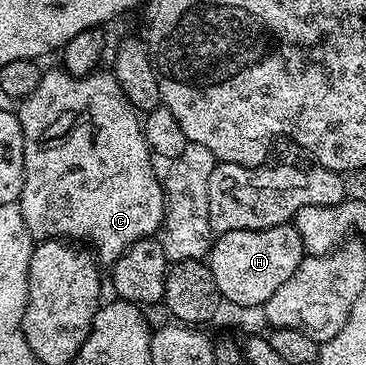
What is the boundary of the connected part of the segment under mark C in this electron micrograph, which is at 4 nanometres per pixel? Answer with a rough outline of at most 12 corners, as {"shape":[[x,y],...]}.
{"shape":[[114,73],[17,103],[35,239],[113,264],[166,221]]}

